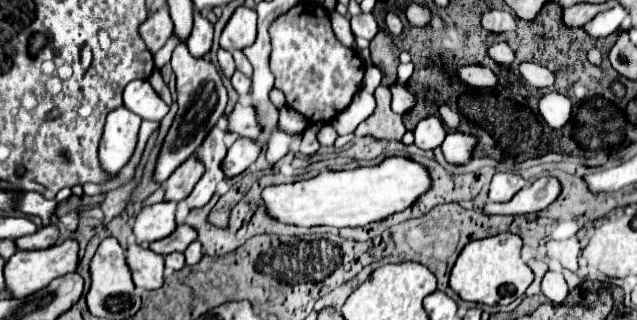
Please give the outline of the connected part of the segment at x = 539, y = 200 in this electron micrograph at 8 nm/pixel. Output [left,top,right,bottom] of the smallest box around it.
[485,176,561,216]

